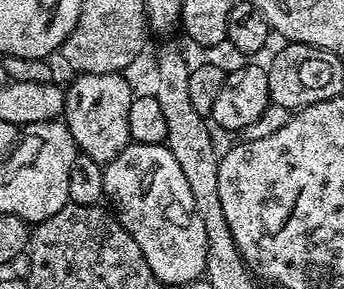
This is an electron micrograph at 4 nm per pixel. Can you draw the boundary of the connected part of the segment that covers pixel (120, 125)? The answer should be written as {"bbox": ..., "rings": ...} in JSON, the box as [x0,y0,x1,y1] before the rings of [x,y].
{"bbox":[62,71,134,165],"rings":[[[85,71],[75,76],[76,80],[72,84],[67,84],[64,93],[64,114],[62,122],[65,127],[70,129],[74,137],[79,154],[86,157],[94,157],[102,165],[110,162],[130,140],[130,125],[126,122],[126,113],[130,113],[130,101],[134,98],[134,90],[130,84],[124,80],[125,76],[120,73],[94,73]]]}

